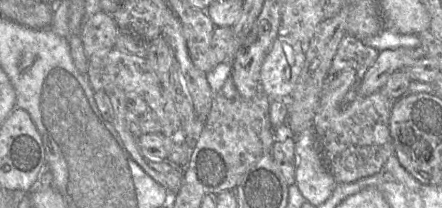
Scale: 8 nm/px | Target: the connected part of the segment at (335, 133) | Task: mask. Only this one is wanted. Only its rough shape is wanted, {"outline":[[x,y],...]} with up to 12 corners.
{"outline":[[346,33],[312,130],[337,183],[395,152],[394,102],[358,94],[379,52]]}

